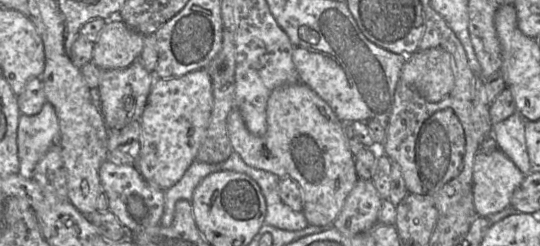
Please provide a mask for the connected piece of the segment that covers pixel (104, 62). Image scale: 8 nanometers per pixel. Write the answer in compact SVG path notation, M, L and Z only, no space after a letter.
M112 18L94 43L91 62L100 70L126 68L139 59L144 37L119 18Z

